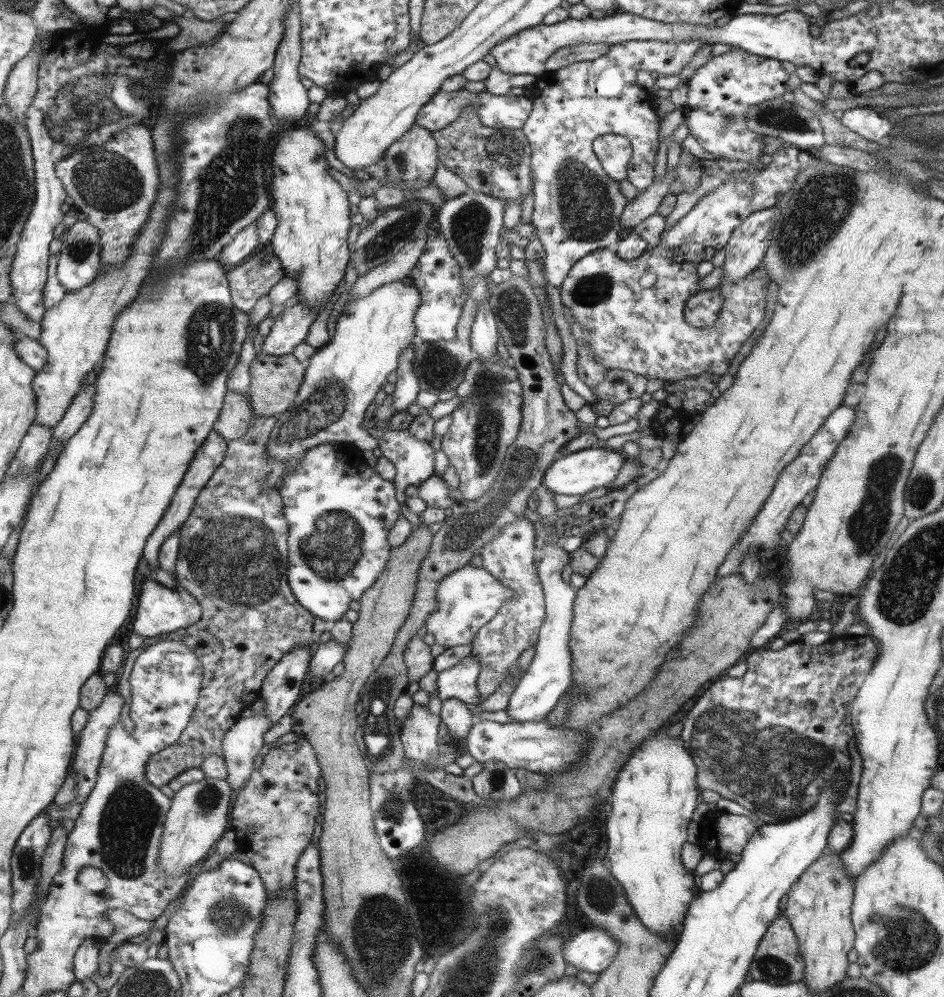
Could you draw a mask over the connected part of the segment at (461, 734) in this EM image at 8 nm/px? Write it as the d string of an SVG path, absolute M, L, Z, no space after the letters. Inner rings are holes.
M450 698L442 701L442 711L439 716L442 716L442 723L452 732L452 738L447 742L451 746L459 748L463 746L467 733L476 722L476 716L472 716L469 706L462 700Z

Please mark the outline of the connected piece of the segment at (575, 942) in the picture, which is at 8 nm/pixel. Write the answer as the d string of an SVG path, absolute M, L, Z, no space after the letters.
M594 927L584 929L566 941L564 960L578 971L600 975L617 958L617 952L618 940L610 936L610 932Z

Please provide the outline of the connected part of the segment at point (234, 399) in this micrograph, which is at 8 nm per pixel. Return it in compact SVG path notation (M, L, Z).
M229 391L229 394L225 396L224 410L214 425L214 430L225 437L227 442L240 439L246 434L253 415L248 394L242 395L236 391Z

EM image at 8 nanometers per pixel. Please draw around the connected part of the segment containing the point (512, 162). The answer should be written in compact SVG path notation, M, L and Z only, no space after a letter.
M466 108L454 123L432 132L432 138L437 142L439 162L462 178L475 193L510 200L521 206L526 195L532 192L531 148L522 129L497 130L484 126L476 108Z

